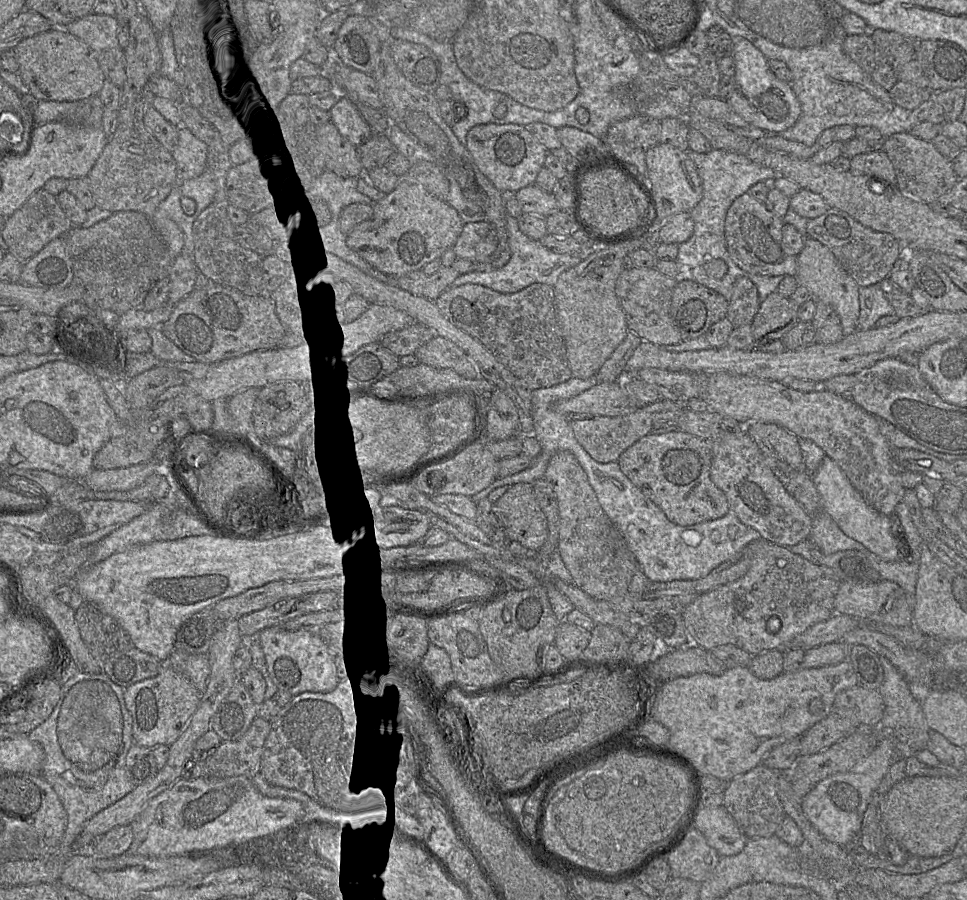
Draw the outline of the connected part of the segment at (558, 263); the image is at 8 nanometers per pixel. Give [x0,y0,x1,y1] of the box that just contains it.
[450,213,582,294]

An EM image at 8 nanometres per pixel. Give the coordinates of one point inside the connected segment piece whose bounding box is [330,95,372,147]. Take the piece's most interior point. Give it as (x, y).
(344, 115)

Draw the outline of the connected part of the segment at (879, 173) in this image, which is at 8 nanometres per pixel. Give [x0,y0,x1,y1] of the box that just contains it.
[850,150,896,185]

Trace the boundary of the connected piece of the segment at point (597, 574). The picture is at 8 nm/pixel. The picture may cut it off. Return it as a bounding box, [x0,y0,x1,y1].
[543,451,640,600]

